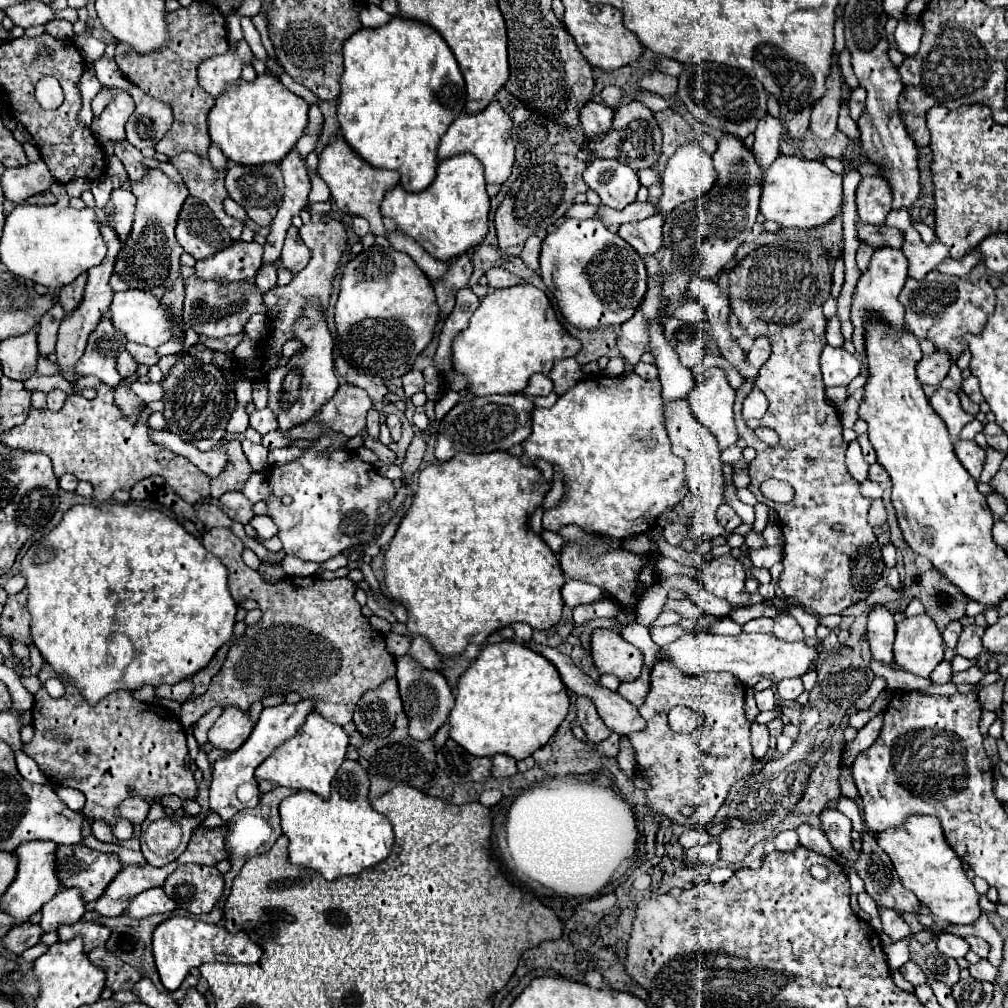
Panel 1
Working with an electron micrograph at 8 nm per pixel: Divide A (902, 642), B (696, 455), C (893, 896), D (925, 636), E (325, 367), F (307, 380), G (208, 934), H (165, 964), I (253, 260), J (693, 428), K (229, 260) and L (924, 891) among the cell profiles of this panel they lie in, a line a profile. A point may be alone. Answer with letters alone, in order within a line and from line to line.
A D
B J
C
E F
G H
I K
L

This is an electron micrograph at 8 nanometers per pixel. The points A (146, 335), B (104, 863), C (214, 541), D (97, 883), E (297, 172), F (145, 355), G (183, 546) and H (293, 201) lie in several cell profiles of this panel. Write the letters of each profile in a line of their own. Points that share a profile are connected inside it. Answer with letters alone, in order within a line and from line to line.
A
B D
C
E H
F
G

